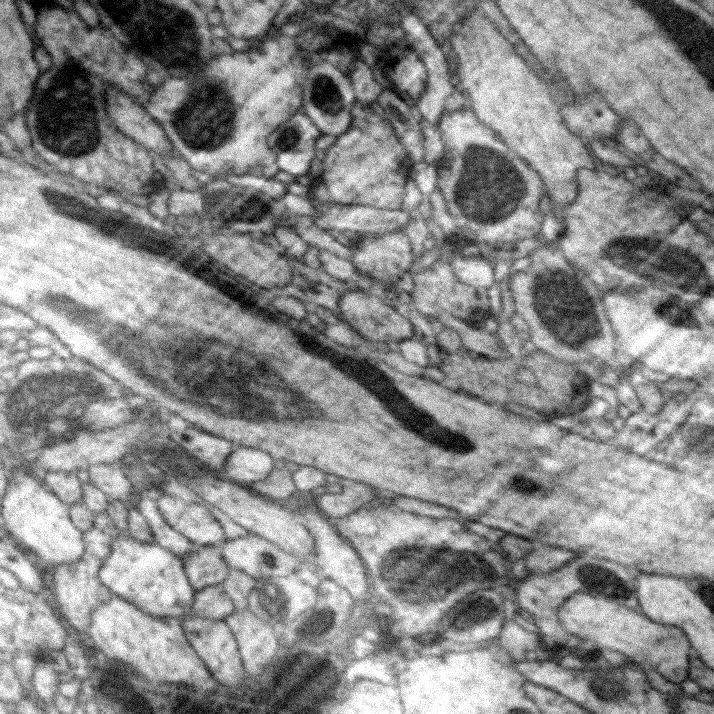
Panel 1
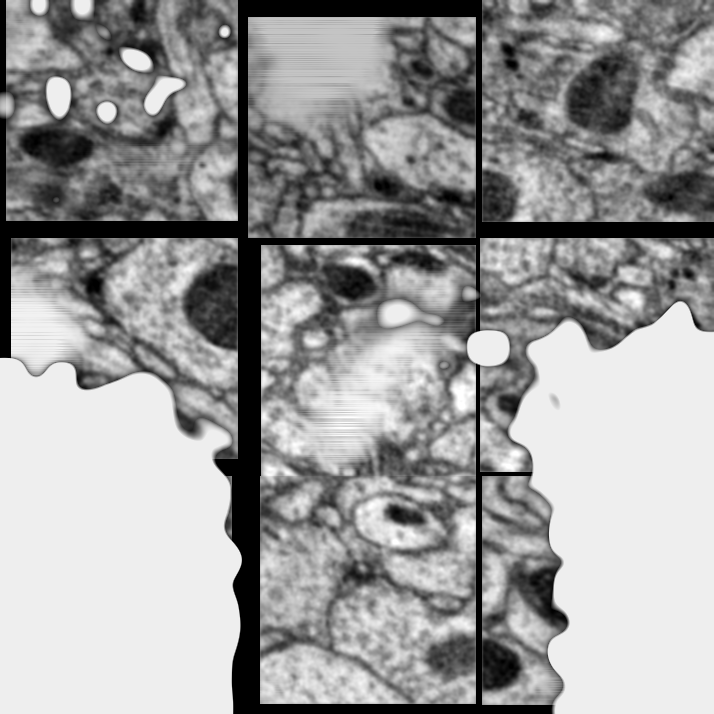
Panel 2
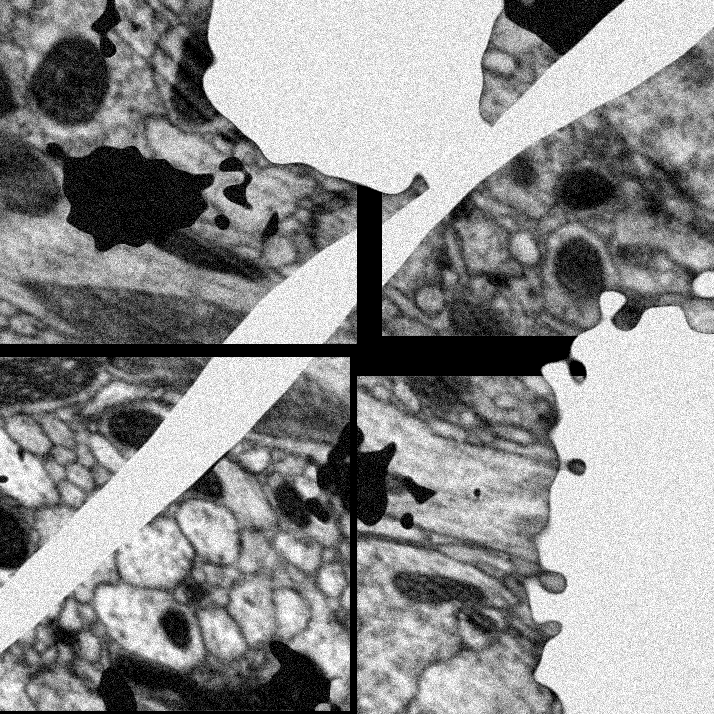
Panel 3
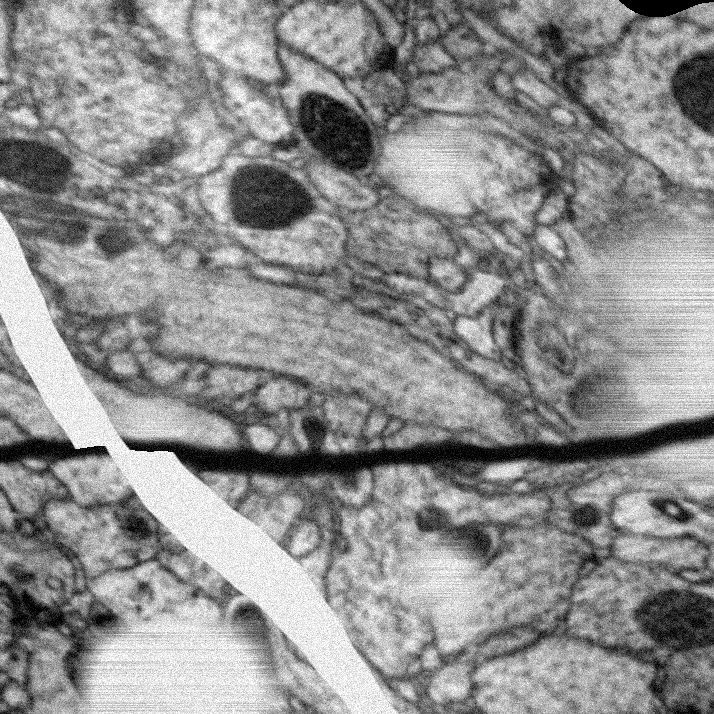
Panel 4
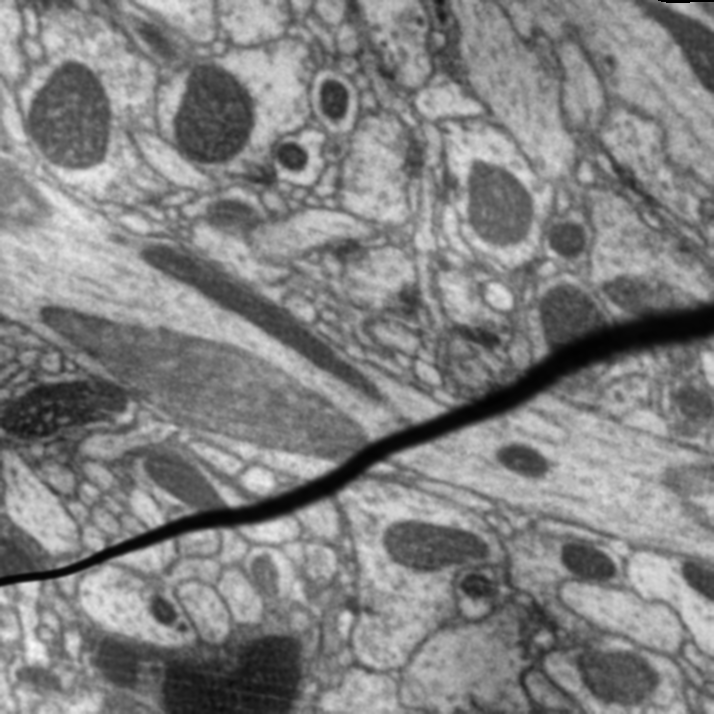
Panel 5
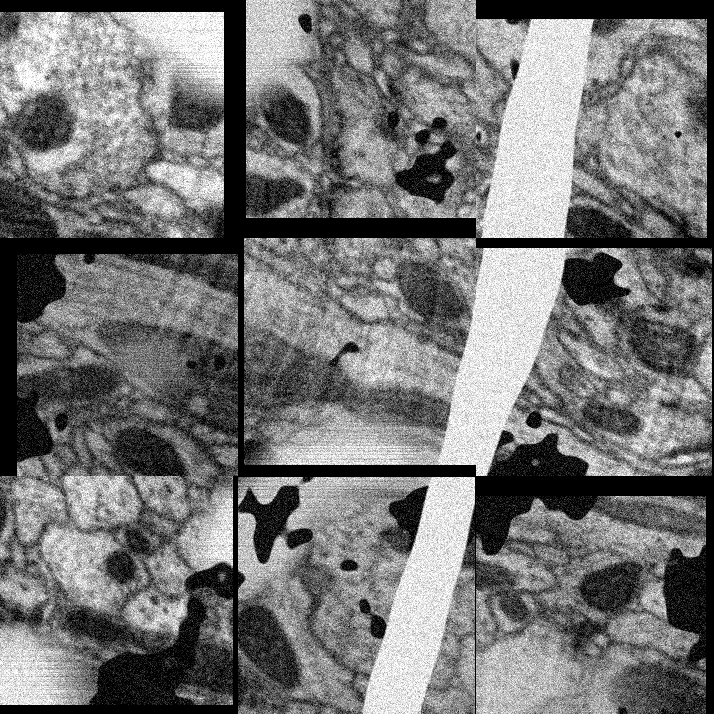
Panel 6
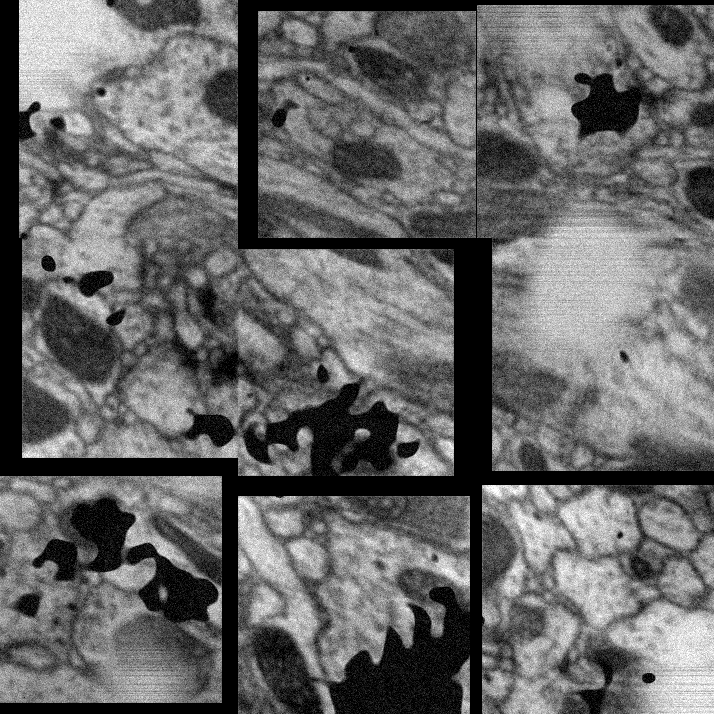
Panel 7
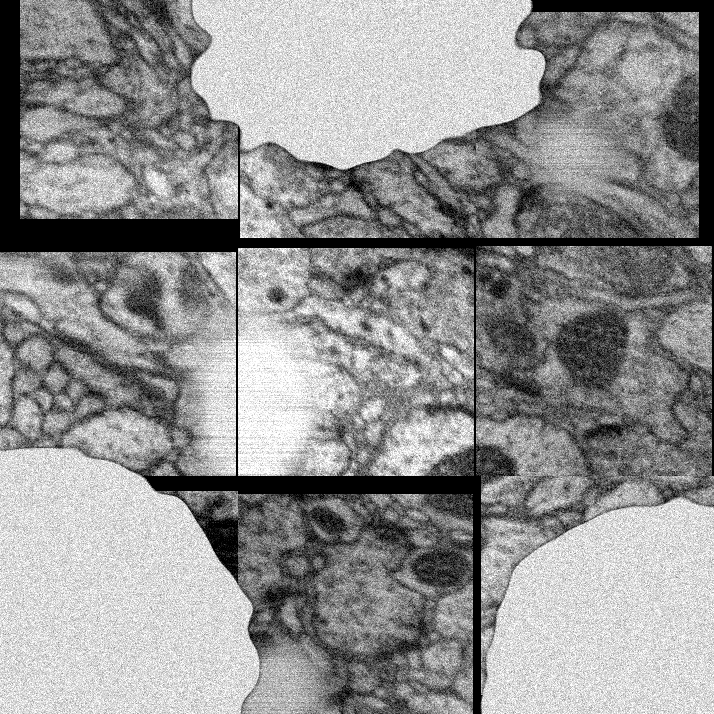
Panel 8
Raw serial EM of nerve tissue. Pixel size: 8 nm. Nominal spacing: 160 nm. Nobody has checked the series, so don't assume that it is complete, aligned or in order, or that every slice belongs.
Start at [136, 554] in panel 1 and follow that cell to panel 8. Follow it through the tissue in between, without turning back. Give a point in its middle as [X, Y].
[116, 441]

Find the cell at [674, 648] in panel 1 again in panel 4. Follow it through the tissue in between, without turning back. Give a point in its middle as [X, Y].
[680, 553]

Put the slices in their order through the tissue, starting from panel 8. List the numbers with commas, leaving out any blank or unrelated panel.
8, 2, 4, 7, 6, 3, 5, 1

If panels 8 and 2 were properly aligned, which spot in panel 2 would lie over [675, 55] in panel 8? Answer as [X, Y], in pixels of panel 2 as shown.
[216, 253]

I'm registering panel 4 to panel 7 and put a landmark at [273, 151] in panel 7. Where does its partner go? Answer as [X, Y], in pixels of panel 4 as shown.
[504, 386]

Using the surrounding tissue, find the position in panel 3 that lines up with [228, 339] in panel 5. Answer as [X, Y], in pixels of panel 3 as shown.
[195, 296]

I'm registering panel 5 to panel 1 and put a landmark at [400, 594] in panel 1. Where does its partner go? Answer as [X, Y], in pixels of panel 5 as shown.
[392, 573]

